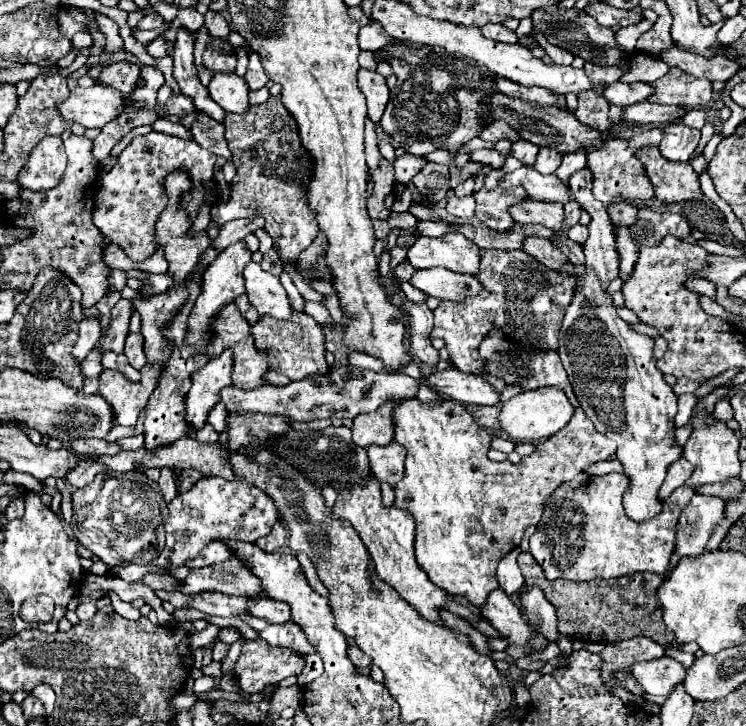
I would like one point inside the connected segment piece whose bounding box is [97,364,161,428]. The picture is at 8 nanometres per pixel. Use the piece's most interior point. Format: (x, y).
(128, 398)

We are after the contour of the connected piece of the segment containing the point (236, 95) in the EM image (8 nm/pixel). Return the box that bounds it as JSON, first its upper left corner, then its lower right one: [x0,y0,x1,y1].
[209,74,249,114]

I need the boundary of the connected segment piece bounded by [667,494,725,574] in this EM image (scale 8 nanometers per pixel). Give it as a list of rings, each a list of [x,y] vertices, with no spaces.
[[[695,494],[691,502],[679,516],[677,522],[677,540],[675,552],[671,556],[671,564],[667,574],[683,556],[699,556],[705,550],[705,544],[711,536],[715,524],[719,524],[725,516],[725,502],[721,498]]]

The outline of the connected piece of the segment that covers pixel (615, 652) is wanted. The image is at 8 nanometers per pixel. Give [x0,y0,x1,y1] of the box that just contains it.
[601,636,665,697]

